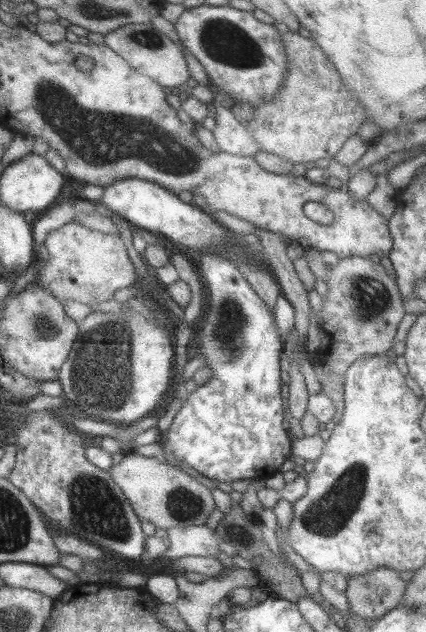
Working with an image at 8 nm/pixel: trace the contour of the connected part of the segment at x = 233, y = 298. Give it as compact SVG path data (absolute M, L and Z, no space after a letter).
M217 249L204 253L206 255L200 257L198 269L202 273L201 280L210 293L210 299L208 313L200 329L200 354L196 357L205 358L206 367L211 369L211 378L188 393L165 432L165 438L158 441L163 445L161 461L172 463L178 469L180 464L177 463L183 463L215 483L230 485L232 481L243 479L247 483L265 481L280 472L280 467L290 457L291 450L291 439L281 425L282 419L287 416L280 397L280 387L284 382L280 379L278 366L278 354L283 351L284 345L281 344L274 325L273 311L254 293L240 274L236 263Z

